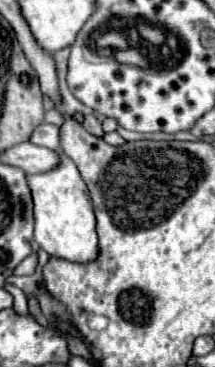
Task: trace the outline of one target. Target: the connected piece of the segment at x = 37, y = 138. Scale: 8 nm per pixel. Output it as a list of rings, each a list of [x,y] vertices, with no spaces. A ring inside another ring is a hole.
[[[41,123],[33,131],[31,143],[47,147],[47,149],[59,149],[59,127],[57,125],[49,125],[49,123]]]

